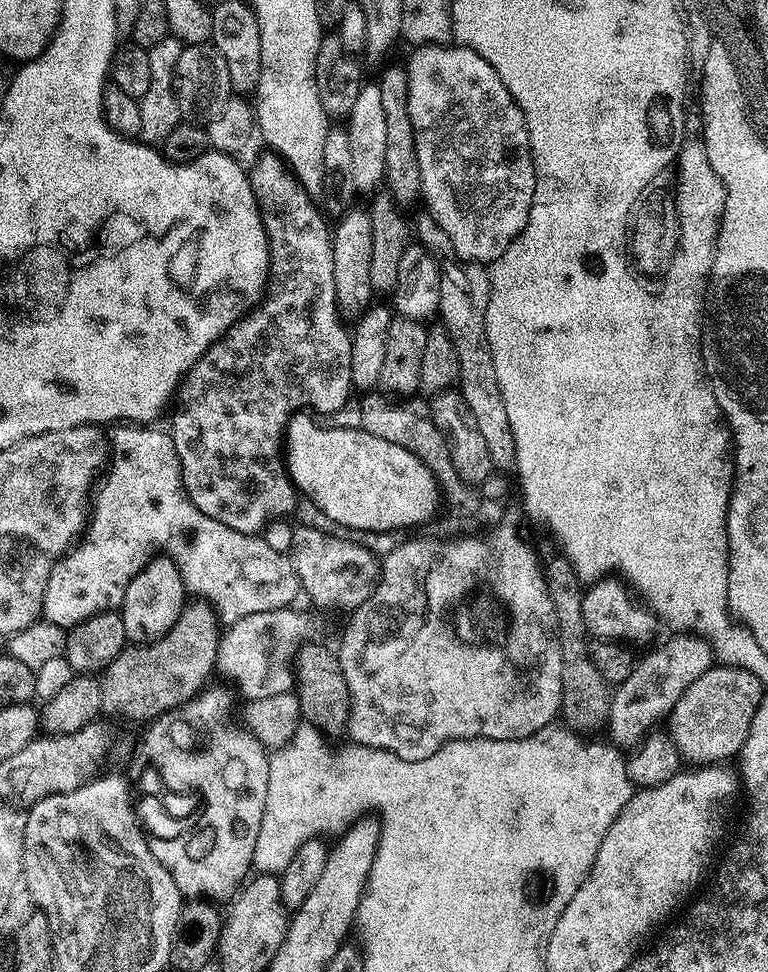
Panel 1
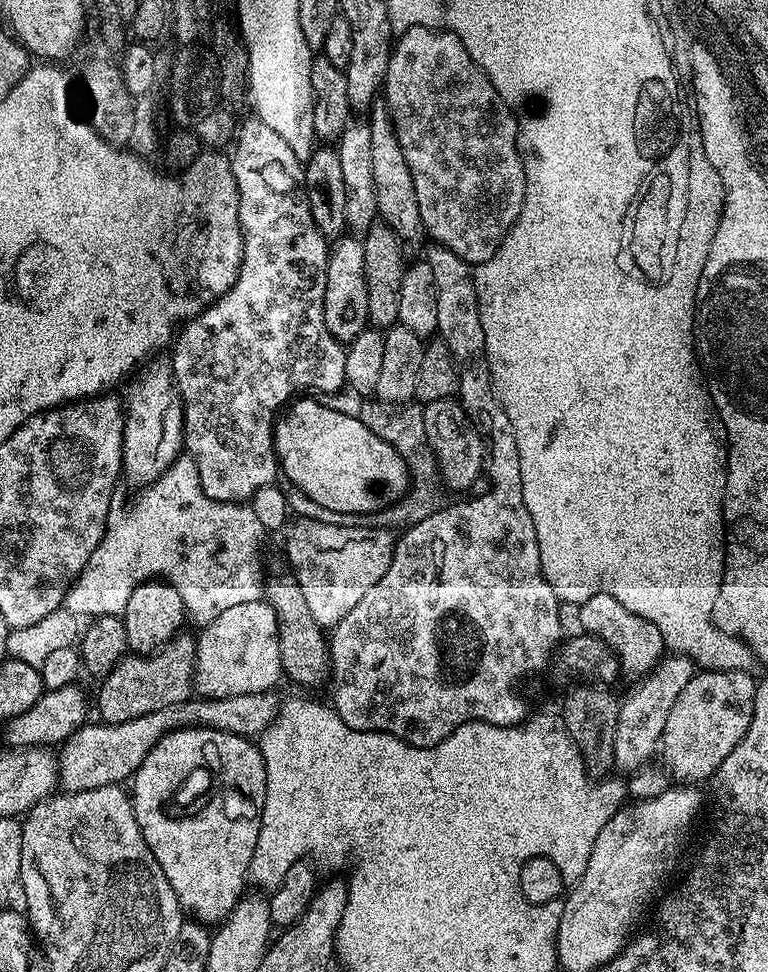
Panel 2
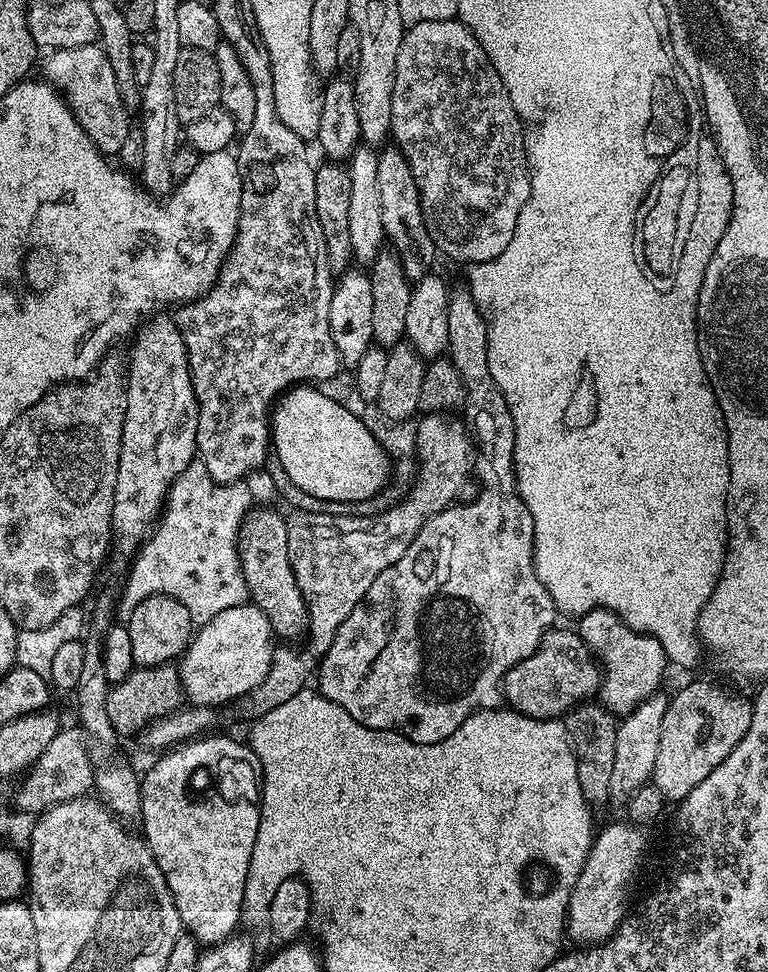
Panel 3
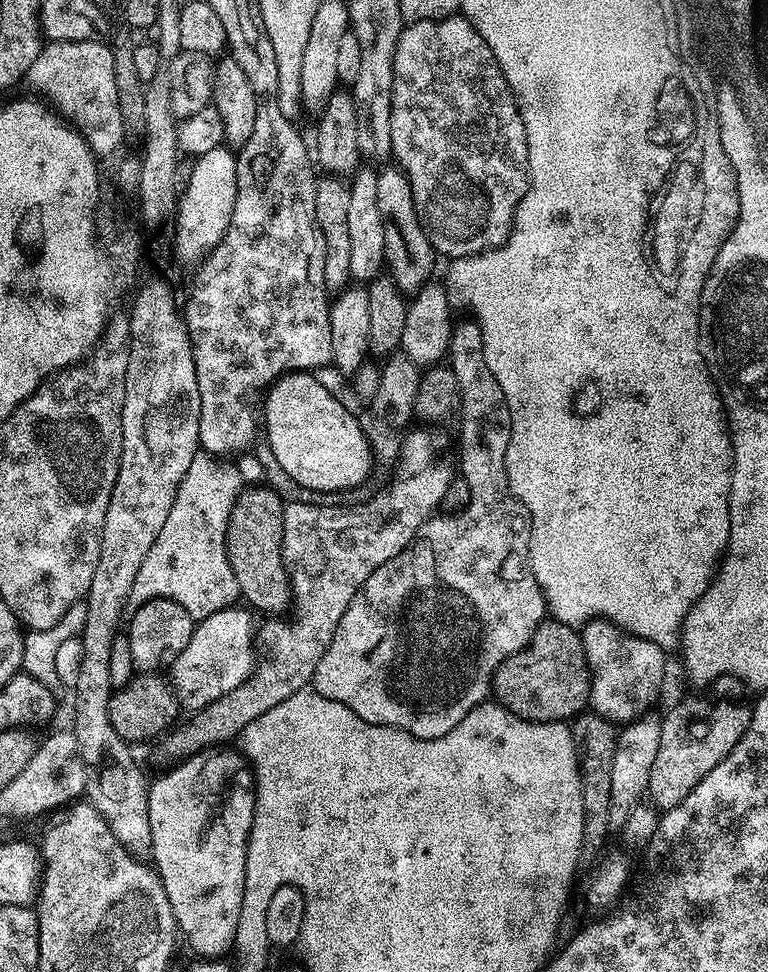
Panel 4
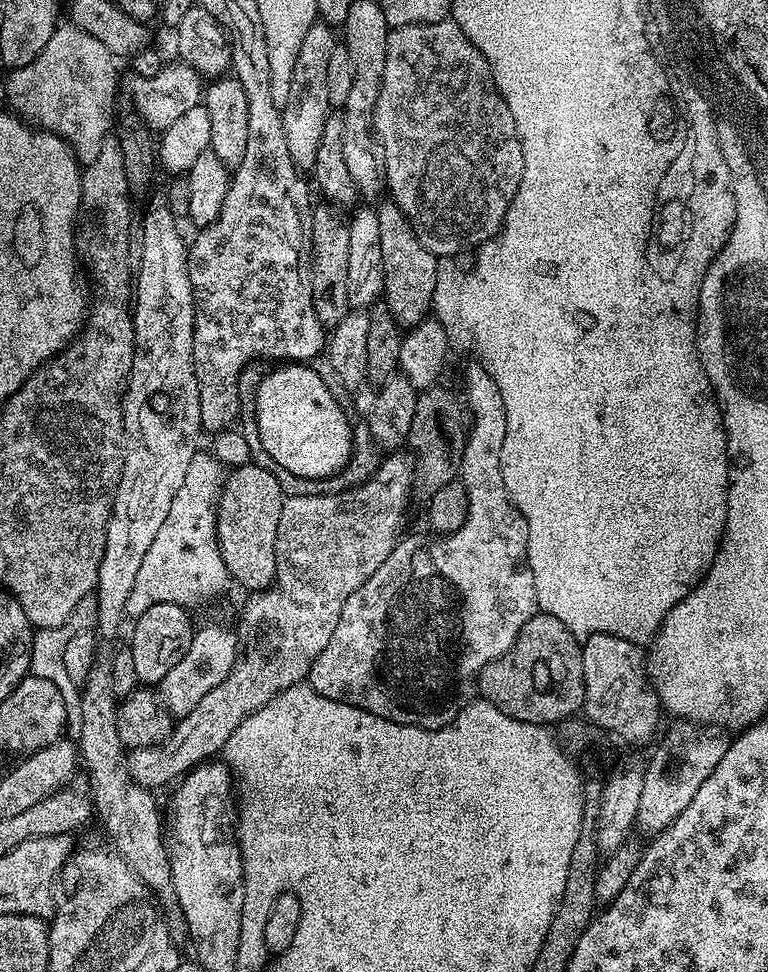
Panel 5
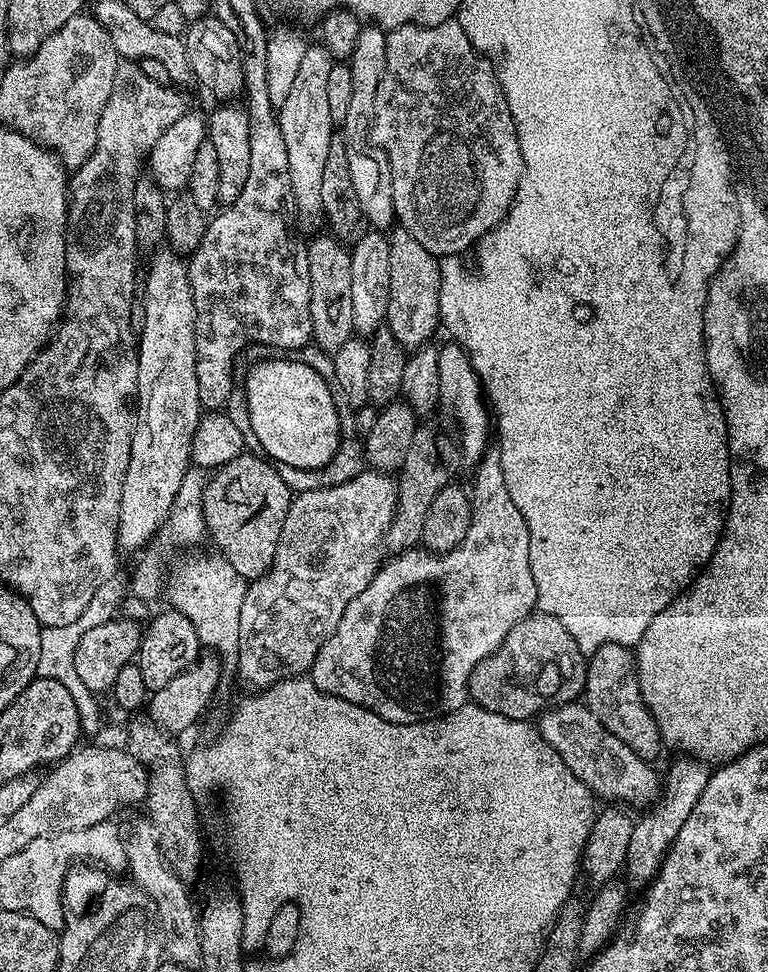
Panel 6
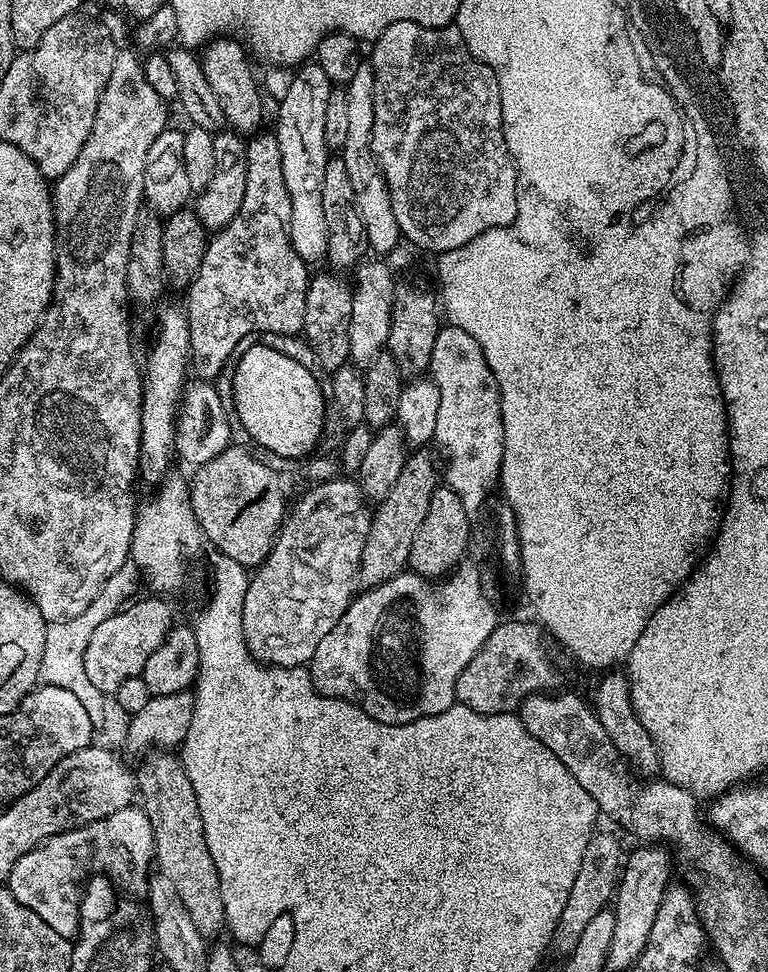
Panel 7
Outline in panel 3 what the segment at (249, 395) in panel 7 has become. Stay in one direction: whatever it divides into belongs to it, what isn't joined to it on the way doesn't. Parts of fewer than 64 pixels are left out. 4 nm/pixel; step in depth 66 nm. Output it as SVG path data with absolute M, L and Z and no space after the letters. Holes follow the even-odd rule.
M305 382L289 388L277 399L270 412L270 444L274 456L281 460L283 469L294 485L314 498L323 502L333 500L336 504L368 500L387 482L390 457L355 411L352 413L346 405L339 404L334 397L316 388L319 387Z

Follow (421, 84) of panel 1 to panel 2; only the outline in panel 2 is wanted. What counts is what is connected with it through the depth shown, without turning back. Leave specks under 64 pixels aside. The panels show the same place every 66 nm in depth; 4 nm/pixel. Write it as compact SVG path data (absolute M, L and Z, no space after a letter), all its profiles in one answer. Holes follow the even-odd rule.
M416 26L406 30L395 41L390 58L389 74L386 81L386 96L392 124L396 127L398 142L402 146L402 154L406 154L406 162L410 166L410 174L414 178L414 190L418 194L418 214L422 214L424 231L435 243L443 248L449 248L458 258L462 258L470 265L481 264L494 258L504 247L506 234L514 226L518 214L522 210L524 201L524 158L518 143L518 121L516 113L508 107L508 103L501 98L498 90L490 82L490 78L476 64L476 59L468 52L466 46L451 30L440 32L439 27L423 28Z

